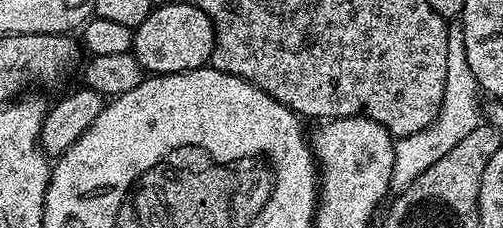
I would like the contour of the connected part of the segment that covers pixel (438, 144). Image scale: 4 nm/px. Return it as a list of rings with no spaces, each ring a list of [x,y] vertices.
[[[458,20],[448,22],[448,55],[446,56],[446,92],[442,92],[442,108],[436,119],[422,132],[414,132],[414,136],[395,139],[394,172],[392,173],[392,190],[399,192],[406,189],[430,164],[438,164],[458,140],[466,140],[474,128],[482,125],[482,91],[478,80],[474,80],[474,72],[470,72],[470,64],[466,60],[464,33]]]

